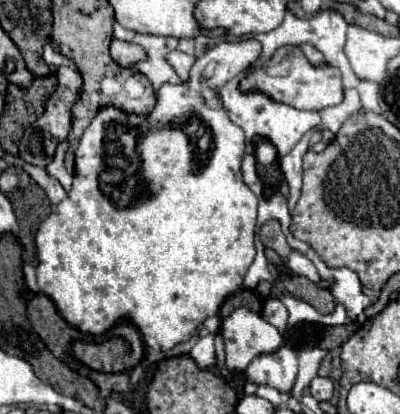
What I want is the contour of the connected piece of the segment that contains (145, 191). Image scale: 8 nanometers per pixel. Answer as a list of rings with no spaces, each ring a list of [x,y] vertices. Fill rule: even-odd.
[[[255,38],[249,40],[239,40],[239,42],[221,42],[215,48],[211,48],[209,52],[205,52],[201,58],[195,60],[193,68],[191,68],[191,76],[189,82],[185,84],[165,84],[161,86],[161,90],[157,92],[157,104],[153,108],[153,112],[145,118],[135,116],[135,114],[125,114],[115,106],[105,106],[99,110],[99,114],[95,116],[95,120],[91,122],[91,126],[85,130],[79,148],[75,152],[75,172],[73,172],[73,188],[67,194],[67,198],[47,216],[47,220],[39,226],[37,236],[35,236],[35,244],[37,244],[37,284],[39,290],[43,294],[47,294],[51,300],[55,300],[57,310],[61,312],[61,316],[75,328],[79,328],[81,332],[87,334],[103,334],[109,328],[113,328],[117,322],[127,320],[133,326],[137,326],[137,330],[143,336],[143,342],[153,348],[153,350],[169,350],[179,342],[189,340],[195,330],[203,324],[205,318],[215,316],[219,312],[221,302],[233,294],[235,290],[241,288],[243,284],[243,276],[247,272],[247,268],[251,266],[255,258],[255,226],[257,226],[257,209],[259,200],[251,188],[243,182],[241,176],[241,158],[245,154],[245,144],[243,144],[243,130],[233,124],[229,120],[229,116],[225,114],[221,100],[217,98],[217,88],[221,84],[225,84],[227,80],[243,74],[261,54],[261,44]],[[191,118],[199,120],[199,128],[203,128],[199,140],[193,144],[193,140],[183,132],[183,128],[189,124]],[[113,124],[123,124],[127,128],[137,128],[137,138],[135,138],[135,146],[131,152],[127,152],[127,148],[121,150],[121,154],[113,156],[113,162],[109,162],[109,152],[107,152],[107,130]]]

